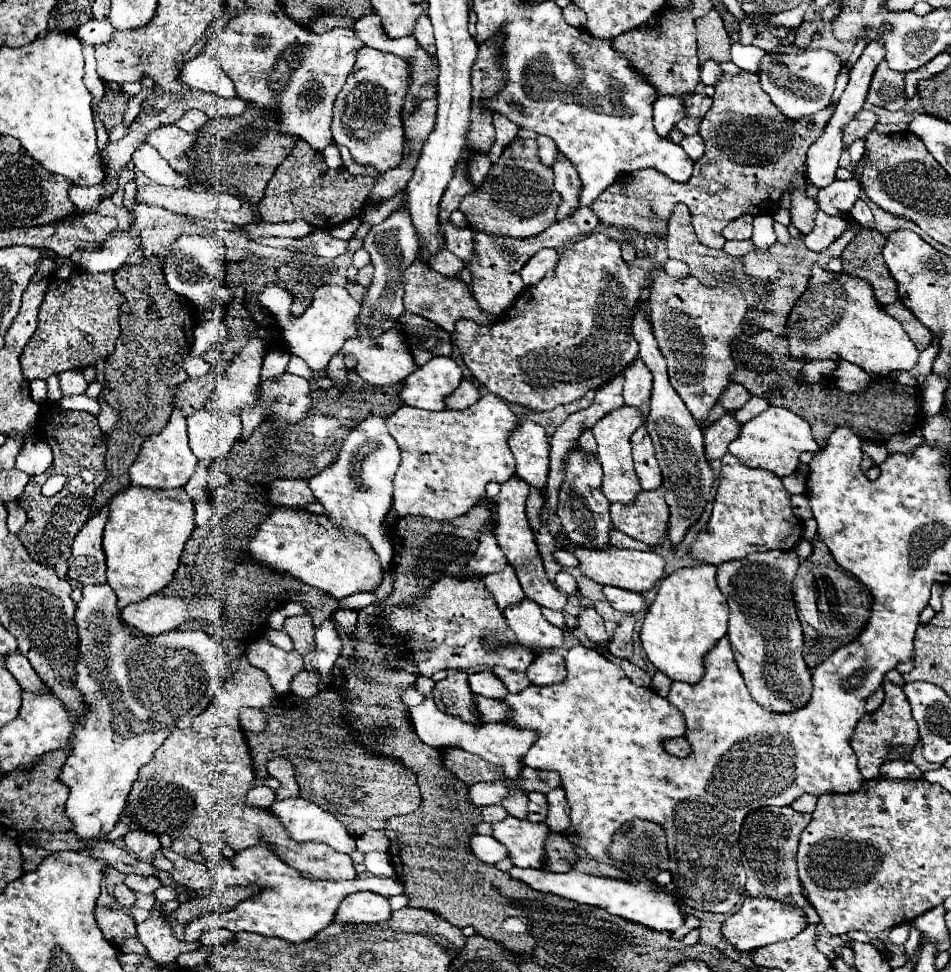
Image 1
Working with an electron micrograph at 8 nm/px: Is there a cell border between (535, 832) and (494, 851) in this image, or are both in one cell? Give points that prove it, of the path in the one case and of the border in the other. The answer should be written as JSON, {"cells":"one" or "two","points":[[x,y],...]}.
{"cells":"two","points":[[492,836],[495,837],[497,841],[500,841],[503,845],[505,845],[505,847],[509,850],[510,858]]}

